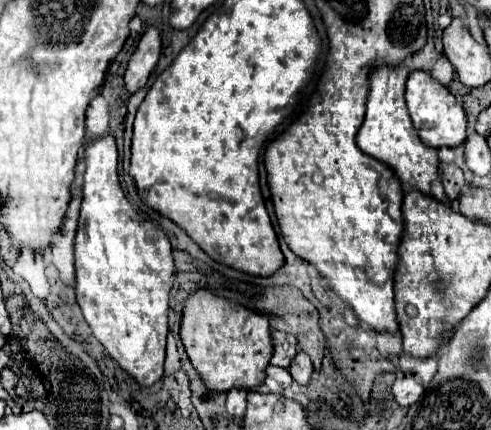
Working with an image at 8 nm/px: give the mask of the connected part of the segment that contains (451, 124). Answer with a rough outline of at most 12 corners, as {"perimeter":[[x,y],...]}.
{"perimeter":[[425,71],[407,79],[407,107],[427,147],[467,137],[463,105]]}

